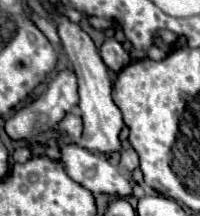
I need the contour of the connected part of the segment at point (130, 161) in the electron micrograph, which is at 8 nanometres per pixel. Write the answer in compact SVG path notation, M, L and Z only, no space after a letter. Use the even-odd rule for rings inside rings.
M132 148L122 150L122 158L120 158L120 162L118 162L118 168L120 168L120 170L134 172L134 170L138 168L138 154L136 154Z

